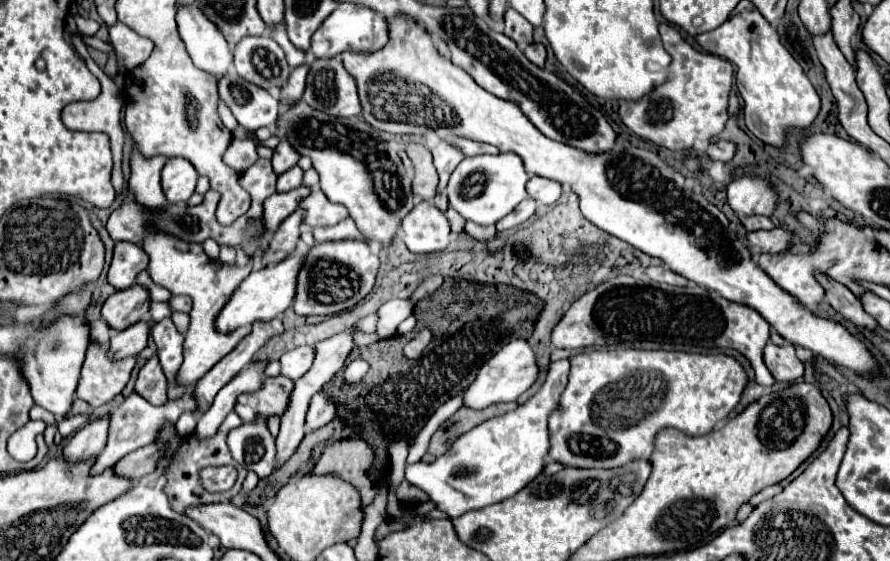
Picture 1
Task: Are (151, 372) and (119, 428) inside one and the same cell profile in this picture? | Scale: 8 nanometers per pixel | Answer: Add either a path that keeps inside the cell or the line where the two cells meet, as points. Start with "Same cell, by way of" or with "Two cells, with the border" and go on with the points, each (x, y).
Two cells, with the border (135, 392), (138, 393), (138, 395), (141, 395), (144, 399), (146, 399), (146, 401), (149, 401), (151, 404), (157, 406), (165, 405), (169, 400)

